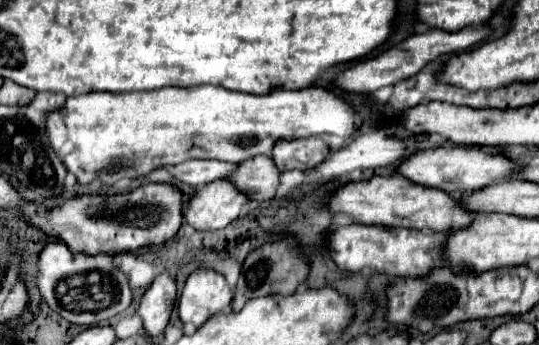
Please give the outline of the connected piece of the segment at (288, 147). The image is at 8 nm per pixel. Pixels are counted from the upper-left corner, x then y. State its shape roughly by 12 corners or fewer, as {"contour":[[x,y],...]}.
{"contour":[[318,137],[278,139],[272,149],[284,171],[312,169],[330,149]]}

